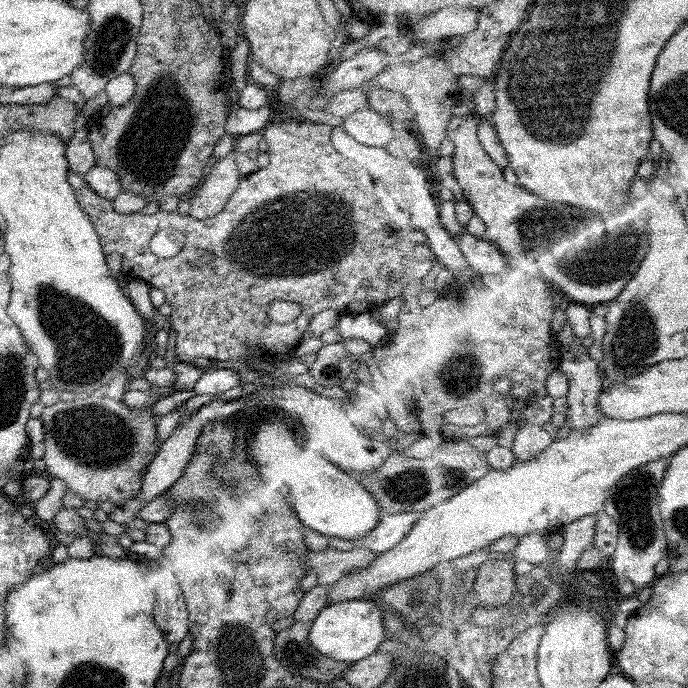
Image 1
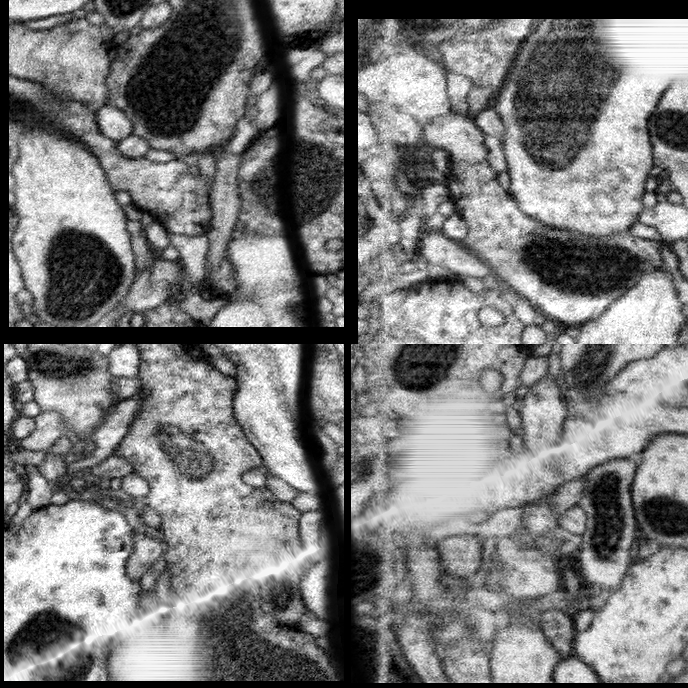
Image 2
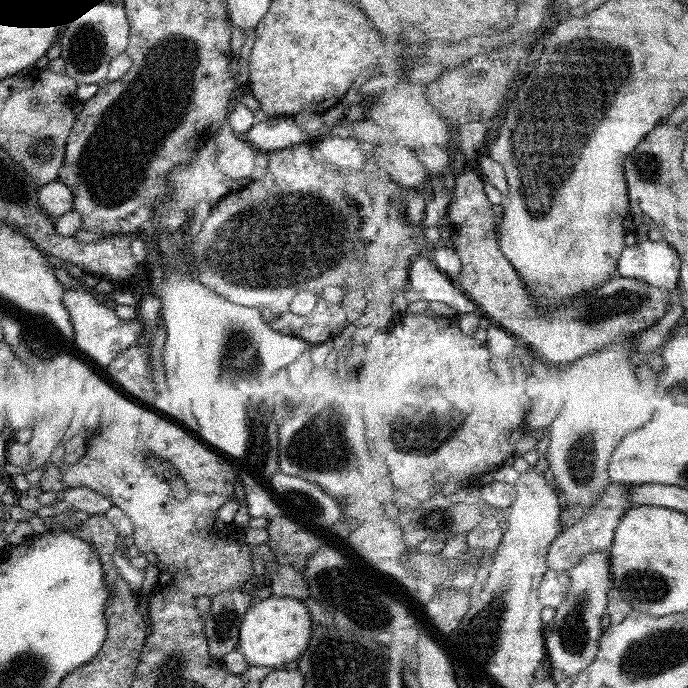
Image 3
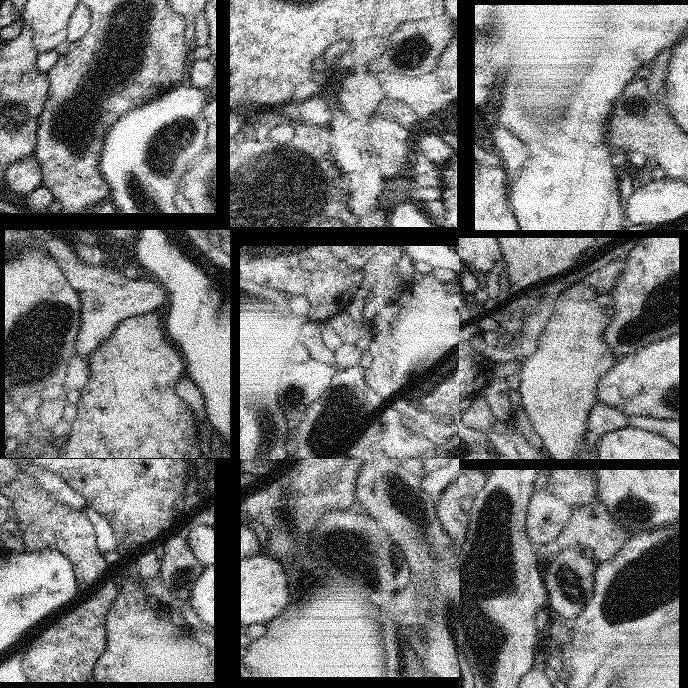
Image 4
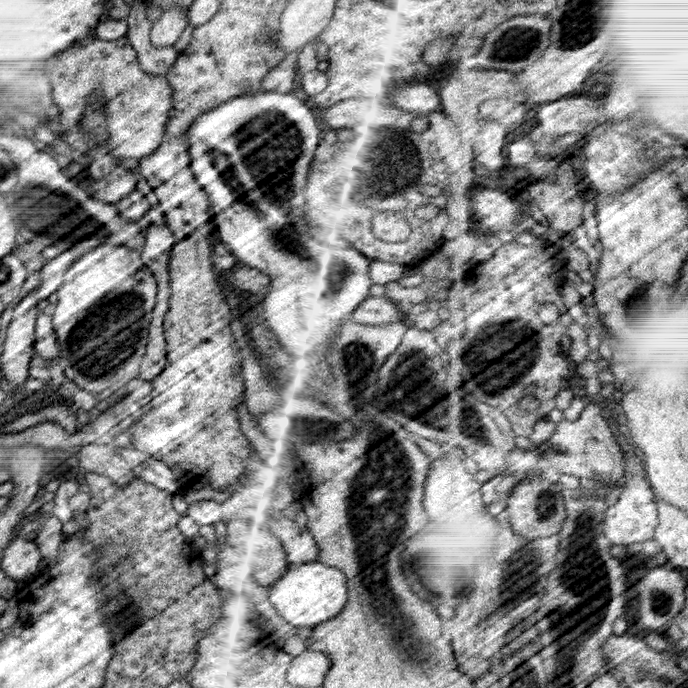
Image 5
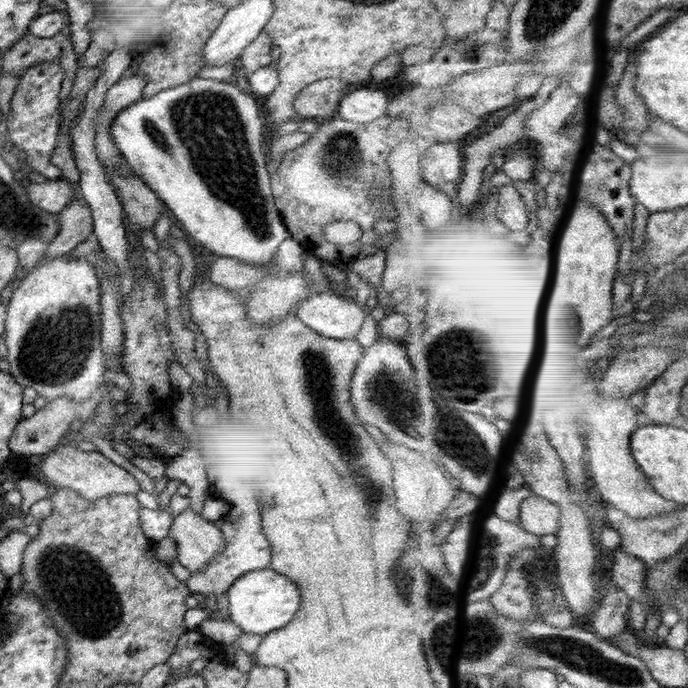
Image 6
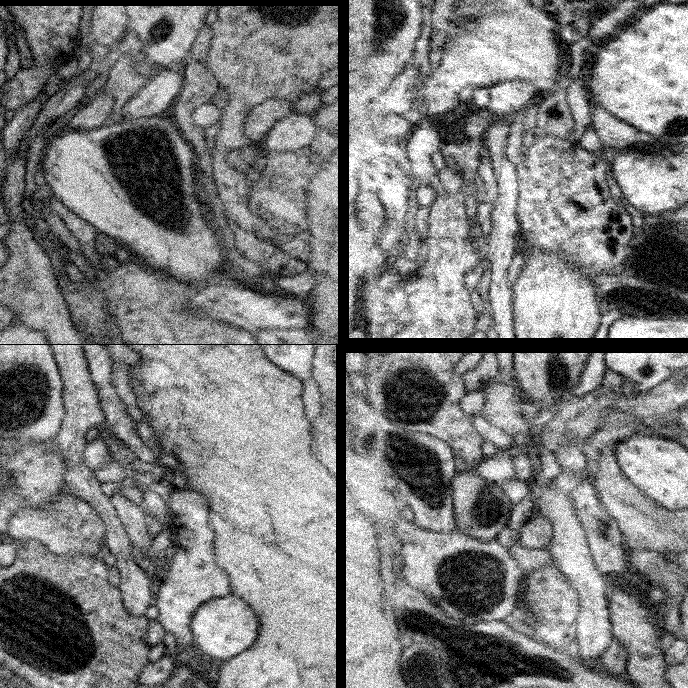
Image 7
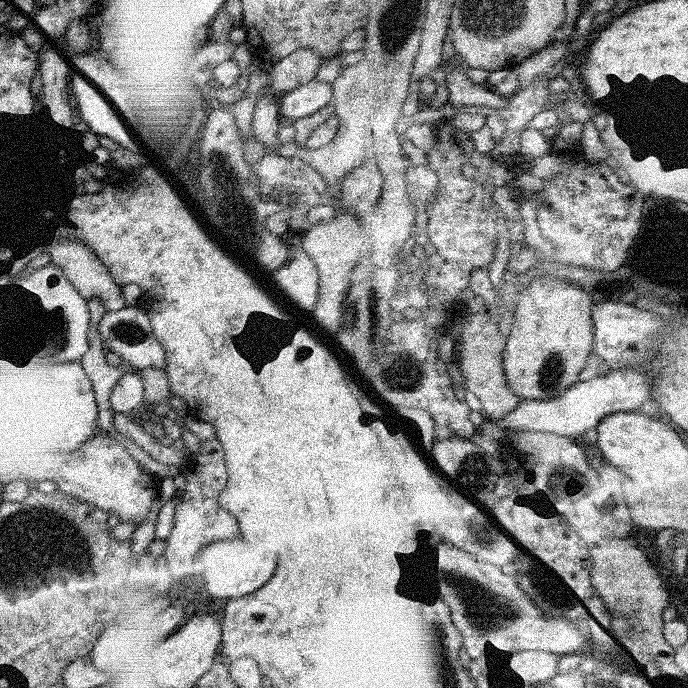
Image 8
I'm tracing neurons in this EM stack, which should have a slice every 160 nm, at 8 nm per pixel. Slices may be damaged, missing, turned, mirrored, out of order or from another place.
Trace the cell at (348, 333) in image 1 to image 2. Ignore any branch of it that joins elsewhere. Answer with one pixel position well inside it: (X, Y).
(268, 321)

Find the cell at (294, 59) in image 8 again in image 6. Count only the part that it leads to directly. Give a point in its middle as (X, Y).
(319, 99)

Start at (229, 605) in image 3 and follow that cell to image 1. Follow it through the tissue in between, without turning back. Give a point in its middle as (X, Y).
(292, 651)

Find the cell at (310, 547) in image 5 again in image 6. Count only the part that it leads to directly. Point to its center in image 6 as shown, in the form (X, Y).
(246, 550)

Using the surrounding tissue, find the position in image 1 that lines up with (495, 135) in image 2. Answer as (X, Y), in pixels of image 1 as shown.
(499, 127)

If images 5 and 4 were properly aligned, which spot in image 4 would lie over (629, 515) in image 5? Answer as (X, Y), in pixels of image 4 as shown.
(540, 512)

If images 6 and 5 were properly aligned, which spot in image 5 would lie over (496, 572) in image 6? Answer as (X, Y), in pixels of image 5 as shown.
(561, 579)

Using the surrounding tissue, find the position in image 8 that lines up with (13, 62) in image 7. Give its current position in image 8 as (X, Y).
(39, 5)

